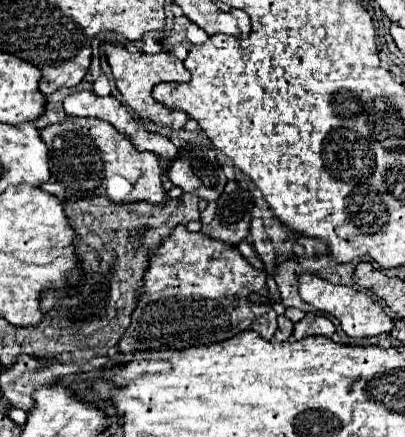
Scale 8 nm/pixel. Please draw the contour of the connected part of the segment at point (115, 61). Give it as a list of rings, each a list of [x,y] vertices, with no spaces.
[[[105,46],[105,54],[109,60],[109,66],[113,70],[115,82],[119,92],[123,94],[127,106],[133,108],[133,112],[137,112],[141,118],[151,120],[151,122],[161,122],[163,126],[169,126],[173,130],[179,130],[185,126],[187,114],[175,114],[173,110],[157,104],[151,96],[153,86],[157,86],[159,82],[189,82],[191,74],[189,70],[185,70],[183,60],[179,60],[177,56],[173,56],[171,52],[159,52],[159,54],[145,54],[145,52],[129,52],[123,46]]]

